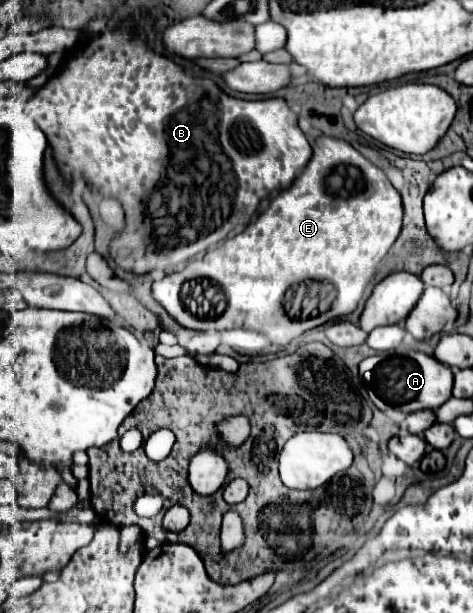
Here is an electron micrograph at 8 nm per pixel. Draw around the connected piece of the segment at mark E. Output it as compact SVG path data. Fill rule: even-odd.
M319 136L315 146L313 146L313 156L309 160L309 164L305 166L305 170L295 178L295 182L283 190L271 204L269 208L257 218L255 224L249 224L241 234L233 236L233 238L227 238L225 244L221 248L215 248L215 250L209 250L201 260L193 260L189 262L181 272L173 272L173 274L167 274L163 280L155 282L153 284L153 298L167 310L167 314L183 328L191 328L191 330L229 330L229 328L243 328L243 330L253 330L253 332L261 332L269 338L271 344L275 346L285 346L289 340L293 340L295 336L299 336L301 332L305 332L307 324L309 328L315 328L323 322L327 322L331 316L339 316L339 314L349 314L357 308L357 304L361 302L363 298L363 292L365 292L365 286L369 284L369 280L375 276L377 272L377 266L379 262L387 256L389 248L393 246L393 242L397 240L399 232L401 232L401 222L403 222L403 204L401 204L401 196L399 192L393 188L393 184L387 180L387 176L383 174L381 168L377 168L375 164L371 164L361 152L357 152L349 142L345 140L337 140L337 138L329 138L329 136ZM305 280L315 280L315 282L331 282L331 288L335 290L335 296L333 298L327 298L327 308L319 308L319 312L315 312L317 316L311 316L311 320L299 320L299 332L293 332L291 330L291 322L289 322L289 316L283 308L283 298L285 298L285 292L287 292L287 286L293 286L293 284L303 284Z

